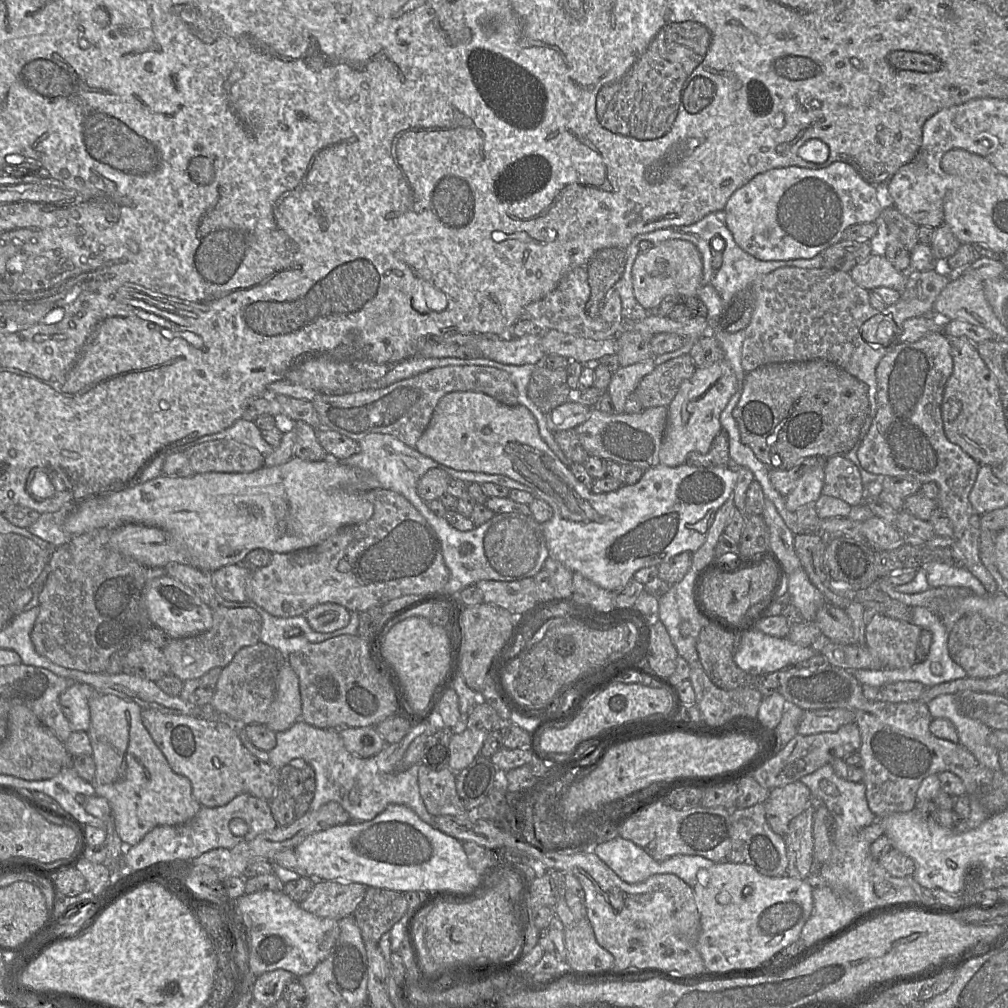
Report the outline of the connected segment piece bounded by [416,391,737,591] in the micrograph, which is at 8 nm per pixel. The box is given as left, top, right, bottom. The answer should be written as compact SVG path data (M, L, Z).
M473 391L452 392L446 394L440 399L428 427L416 443L416 449L424 456L427 456L434 461L452 469L485 474L500 474L532 488L535 497L544 500L553 510L553 516L551 519L542 524L542 530L548 547L549 556L559 561L572 572L580 573L599 587L609 591L616 591L617 589L625 586L634 577L634 574L642 568L658 566L662 562L669 560L682 552L694 553L697 551L706 540L709 528L714 520L716 512L732 496L737 482L737 472L734 465L697 467L684 463L676 467L670 467L659 463L648 468L647 470L644 470L639 481L633 485L622 484L617 490L608 493L595 494L584 484L578 481L571 472L570 467L563 464L556 454L549 448L540 435L536 418L528 408L520 404L515 406L507 406L485 393Z

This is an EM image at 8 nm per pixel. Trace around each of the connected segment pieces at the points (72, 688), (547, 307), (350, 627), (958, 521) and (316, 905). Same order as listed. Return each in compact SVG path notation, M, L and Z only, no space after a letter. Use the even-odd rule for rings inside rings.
M88 684L70 685L60 696L60 705L73 731L88 731L90 727L90 710L88 701L97 693Z
M579 266L566 274L556 288L545 297L529 303L523 310L521 319L531 320L546 330L558 330L578 337L594 340L617 337L623 328L623 308L619 293L609 291L599 316L589 317L585 306L590 297L590 286L586 266Z
M224 599L222 606L228 608L253 608L256 610L262 617L260 642L276 648L286 657L309 643L321 643L344 634L358 635L359 612L356 611L350 611L350 622L346 627L329 633L321 633L313 630L303 615L288 618L275 617L249 600L235 602ZM293 628L299 629L299 633L289 636L287 632Z
M944 332L930 333L914 343L900 343L888 352L876 368L877 413L857 451L857 457L861 466L872 474L883 477L912 477L921 484L936 483L939 487L938 508L942 509L952 522L953 546L964 555L965 568L983 584L988 594L997 594L998 585L980 558L981 515L969 501L969 494L976 481L980 465L958 445L951 443L944 433L942 400L946 382L952 372L951 339Z
M315 880L312 891L299 906L316 916L340 920L353 914L363 900L366 888L356 882Z

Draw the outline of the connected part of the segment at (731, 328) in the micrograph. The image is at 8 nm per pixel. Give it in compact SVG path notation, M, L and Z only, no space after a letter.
M745 288L736 293L727 304L724 304L717 318L717 326L727 333L743 330L749 325L754 310L755 297L752 289Z

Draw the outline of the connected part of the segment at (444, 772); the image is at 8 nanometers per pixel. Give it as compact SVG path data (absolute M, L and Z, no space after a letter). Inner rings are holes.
M419 763L418 785L425 807L432 816L473 814L466 810L458 796L455 773L449 767L431 770Z

